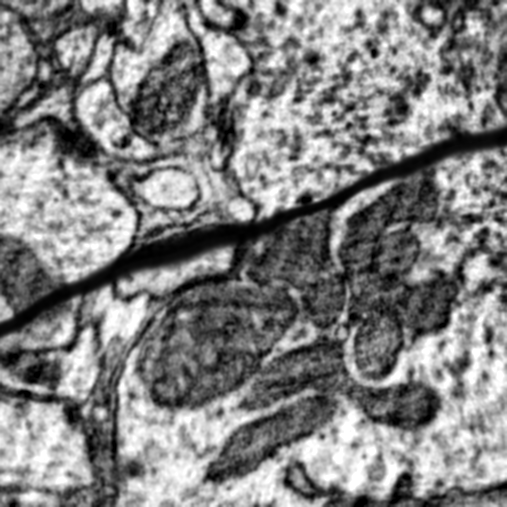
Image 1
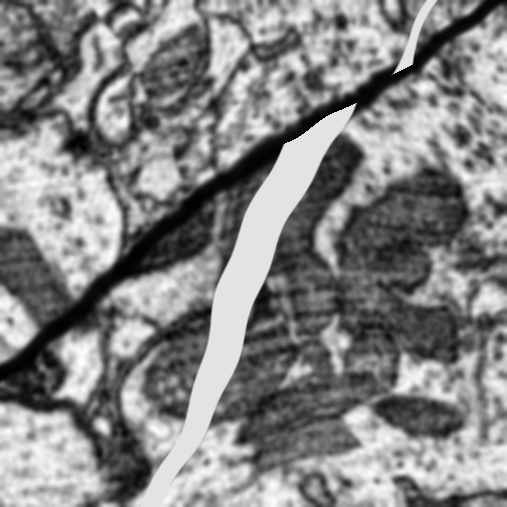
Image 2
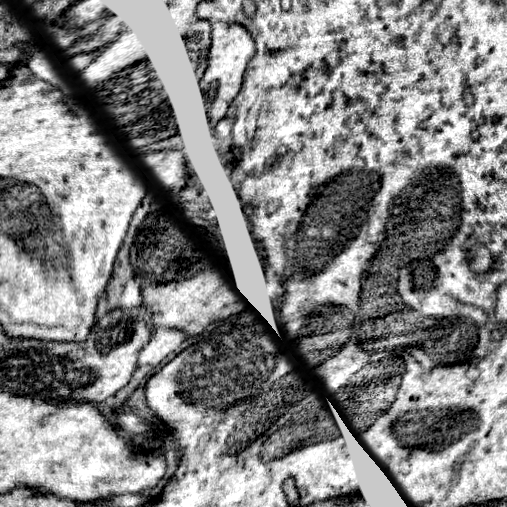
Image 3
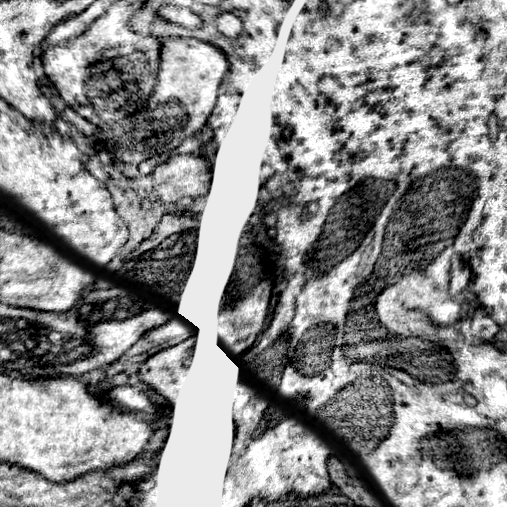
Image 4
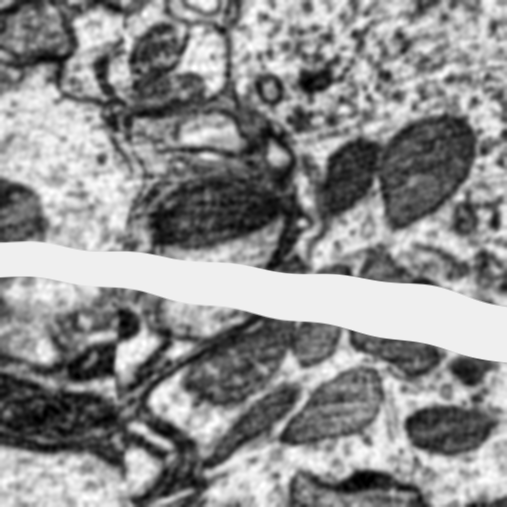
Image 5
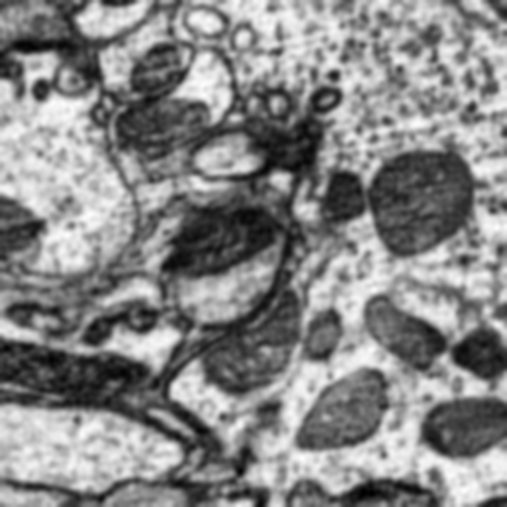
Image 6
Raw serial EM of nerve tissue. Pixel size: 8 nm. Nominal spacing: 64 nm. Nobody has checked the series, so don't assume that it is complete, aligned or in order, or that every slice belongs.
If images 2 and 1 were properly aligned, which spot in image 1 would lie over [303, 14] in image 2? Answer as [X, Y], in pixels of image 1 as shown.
[327, 34]

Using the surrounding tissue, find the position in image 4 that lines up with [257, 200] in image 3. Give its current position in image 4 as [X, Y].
[277, 218]

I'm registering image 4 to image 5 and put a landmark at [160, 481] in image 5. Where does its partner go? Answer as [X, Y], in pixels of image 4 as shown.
[154, 447]

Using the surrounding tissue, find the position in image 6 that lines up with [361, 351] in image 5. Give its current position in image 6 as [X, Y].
[368, 344]

